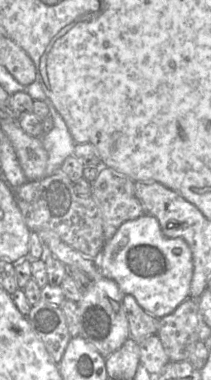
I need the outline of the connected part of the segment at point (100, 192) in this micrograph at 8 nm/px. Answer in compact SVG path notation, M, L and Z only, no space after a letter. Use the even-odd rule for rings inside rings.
M101 166L98 177L91 182L91 197L103 220L105 244L124 222L145 214L135 195L135 182L110 167Z

